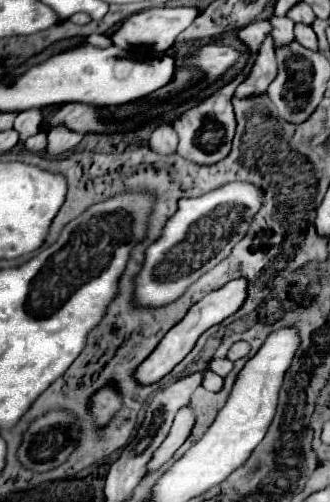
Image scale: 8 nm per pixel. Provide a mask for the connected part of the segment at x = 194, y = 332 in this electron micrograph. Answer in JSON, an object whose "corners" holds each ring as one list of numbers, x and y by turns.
{"corners":[[235,279,235,281,229,281,225,287,217,289,217,291,211,291,209,295,205,295,199,303,195,303,189,313,163,337,163,341,157,345,157,349,139,365,137,373,135,373,135,379,139,383,157,383,161,377,165,377,179,361,183,361,191,349,195,347,197,339,211,327,211,325,217,325,221,321,225,321,227,317,231,317,245,301,245,295,247,295,247,281,245,279]]}

